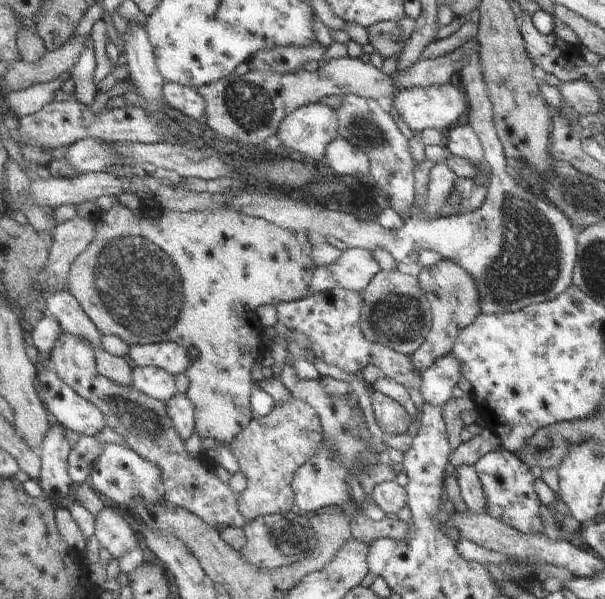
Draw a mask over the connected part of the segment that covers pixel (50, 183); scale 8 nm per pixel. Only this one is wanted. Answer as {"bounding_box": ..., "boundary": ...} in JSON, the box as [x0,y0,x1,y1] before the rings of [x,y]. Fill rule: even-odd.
{"bounding_box":[26,35,577,315],"boundary":[[[477,35],[461,45],[464,46],[467,58],[462,66],[461,78],[470,103],[468,122],[483,144],[492,176],[488,183],[485,203],[481,209],[474,212],[441,216],[437,219],[425,219],[422,215],[409,217],[401,230],[391,231],[377,221],[361,221],[355,216],[337,211],[335,206],[326,207],[317,200],[295,201],[286,196],[273,198],[267,191],[263,192],[258,188],[249,188],[235,194],[225,192],[211,195],[165,186],[149,176],[133,175],[131,178],[125,178],[103,171],[79,173],[72,178],[37,178],[32,182],[26,198],[41,207],[56,209],[63,205],[81,205],[88,201],[96,201],[100,196],[116,197],[125,192],[132,192],[139,198],[157,200],[163,208],[183,213],[222,211],[231,207],[242,214],[266,219],[276,226],[297,233],[312,231],[323,237],[330,235],[351,247],[360,247],[367,251],[384,249],[392,255],[397,264],[408,263],[411,250],[434,251],[441,259],[459,264],[474,279],[478,287],[480,308],[485,315],[516,312],[529,304],[554,300],[572,284],[572,273],[577,258],[575,234],[563,214],[559,214],[551,204],[533,194],[531,190],[519,186],[517,180],[509,174],[504,147],[495,129],[493,104],[482,76],[476,42]]]}

